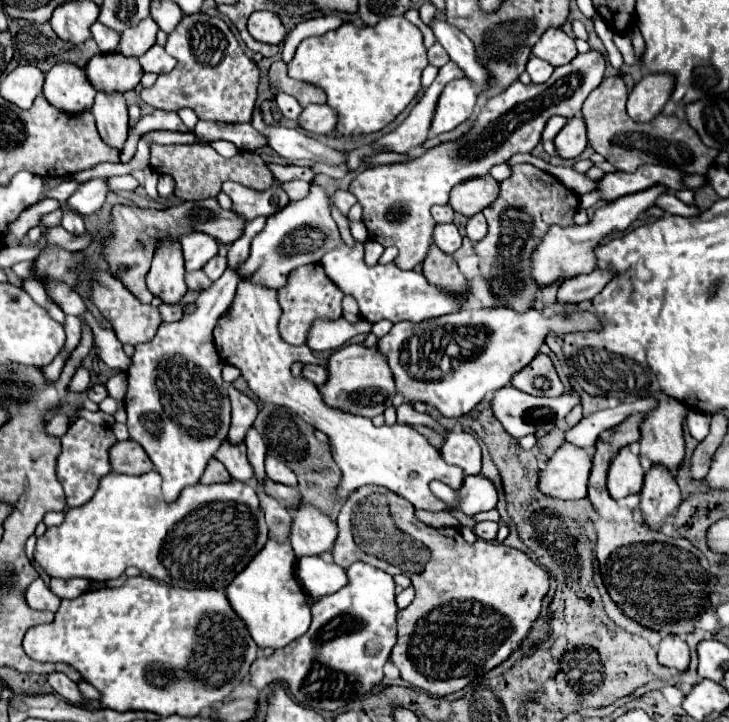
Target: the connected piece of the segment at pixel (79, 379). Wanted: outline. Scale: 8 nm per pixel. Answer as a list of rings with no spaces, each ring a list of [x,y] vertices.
[[[79,367],[69,385],[69,390],[73,392],[80,392],[88,390],[90,386],[90,375],[83,375],[83,367]]]

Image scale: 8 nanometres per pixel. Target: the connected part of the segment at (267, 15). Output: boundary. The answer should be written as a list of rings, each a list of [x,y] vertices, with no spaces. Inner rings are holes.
[[[253,12],[249,18],[249,34],[265,44],[281,44],[285,40],[285,26],[275,12]]]

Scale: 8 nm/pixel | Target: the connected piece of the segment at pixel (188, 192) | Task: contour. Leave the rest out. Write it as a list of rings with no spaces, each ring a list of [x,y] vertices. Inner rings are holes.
[[[171,144],[171,146],[151,146],[151,168],[157,174],[169,174],[175,180],[175,196],[181,200],[205,200],[215,198],[221,192],[225,180],[239,182],[253,190],[267,190],[275,184],[275,176],[265,166],[257,152],[239,152],[233,158],[219,156],[209,144]]]

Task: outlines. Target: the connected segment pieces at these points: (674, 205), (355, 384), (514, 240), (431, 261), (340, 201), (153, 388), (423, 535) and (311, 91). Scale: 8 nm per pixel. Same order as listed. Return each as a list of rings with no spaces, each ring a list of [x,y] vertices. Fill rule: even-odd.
[[[663,194],[663,196],[657,198],[655,204],[661,206],[669,214],[679,214],[679,216],[685,216],[685,218],[691,218],[691,216],[701,214],[701,210],[697,206],[691,206],[691,204],[681,202],[679,198],[675,198],[675,194]]]
[[[349,344],[335,350],[327,360],[327,372],[327,382],[319,386],[323,402],[331,408],[339,408],[355,416],[373,418],[377,414],[383,414],[383,410],[393,404],[393,396],[397,394],[387,360],[363,344]]]
[[[515,164],[511,168],[511,176],[501,182],[499,198],[483,210],[489,232],[473,246],[479,256],[479,270],[501,308],[507,306],[515,312],[531,310],[531,302],[539,292],[535,280],[531,280],[531,252],[535,252],[539,240],[543,240],[551,226],[573,226],[577,208],[579,196],[559,184],[555,176],[533,164]]]
[[[431,244],[431,250],[423,260],[423,276],[429,284],[443,288],[443,292],[463,292],[467,286],[467,280],[459,272],[457,262],[449,254],[443,254],[435,244]]]
[[[337,190],[331,200],[339,208],[339,212],[343,212],[345,216],[349,214],[349,208],[355,204],[355,196],[351,192],[347,192],[347,190]]]
[[[255,218],[245,224],[243,236],[239,240],[231,242],[231,248],[227,252],[227,270],[223,276],[213,282],[213,286],[205,292],[199,294],[195,300],[197,310],[179,320],[179,322],[163,322],[157,328],[157,334],[151,342],[143,342],[135,346],[133,354],[133,366],[127,370],[127,380],[129,380],[129,390],[125,398],[125,410],[127,410],[127,428],[131,440],[139,442],[151,462],[155,464],[155,470],[163,478],[163,498],[165,502],[175,502],[177,496],[185,486],[193,486],[201,480],[209,460],[215,456],[219,446],[225,442],[229,424],[231,424],[231,404],[227,396],[227,386],[221,380],[221,368],[223,360],[219,358],[215,344],[213,344],[213,328],[217,324],[217,318],[229,308],[235,288],[239,282],[239,266],[247,260],[249,250],[251,250],[251,240],[255,234],[259,234],[265,226],[265,218]]]
[[[361,486],[343,504],[337,516],[339,536],[333,546],[335,564],[349,568],[361,560],[387,574],[405,574],[415,586],[415,600],[397,616],[399,638],[393,646],[391,660],[409,684],[433,694],[447,696],[465,688],[475,678],[481,678],[491,668],[499,666],[527,636],[533,620],[539,616],[541,600],[549,590],[547,572],[537,566],[527,554],[503,544],[477,540],[469,546],[457,528],[431,528],[415,522],[413,506],[383,486]]]
[[[303,82],[303,88],[301,88],[301,106],[305,108],[307,104],[323,104],[325,102],[325,92],[313,84],[305,84]]]

